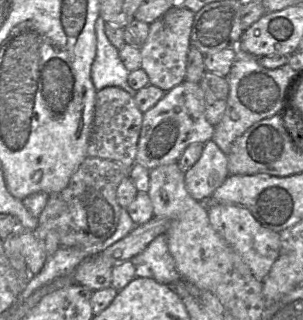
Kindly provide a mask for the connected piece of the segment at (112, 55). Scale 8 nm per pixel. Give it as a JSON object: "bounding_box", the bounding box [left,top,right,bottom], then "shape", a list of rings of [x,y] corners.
{"bounding_box":[91,16,137,97],"shape":[[[101,16],[95,22],[97,49],[91,66],[93,85],[97,91],[108,86],[120,87],[134,97],[137,91],[128,84],[130,71],[121,61],[119,49],[109,41],[105,33],[105,22]]]}

